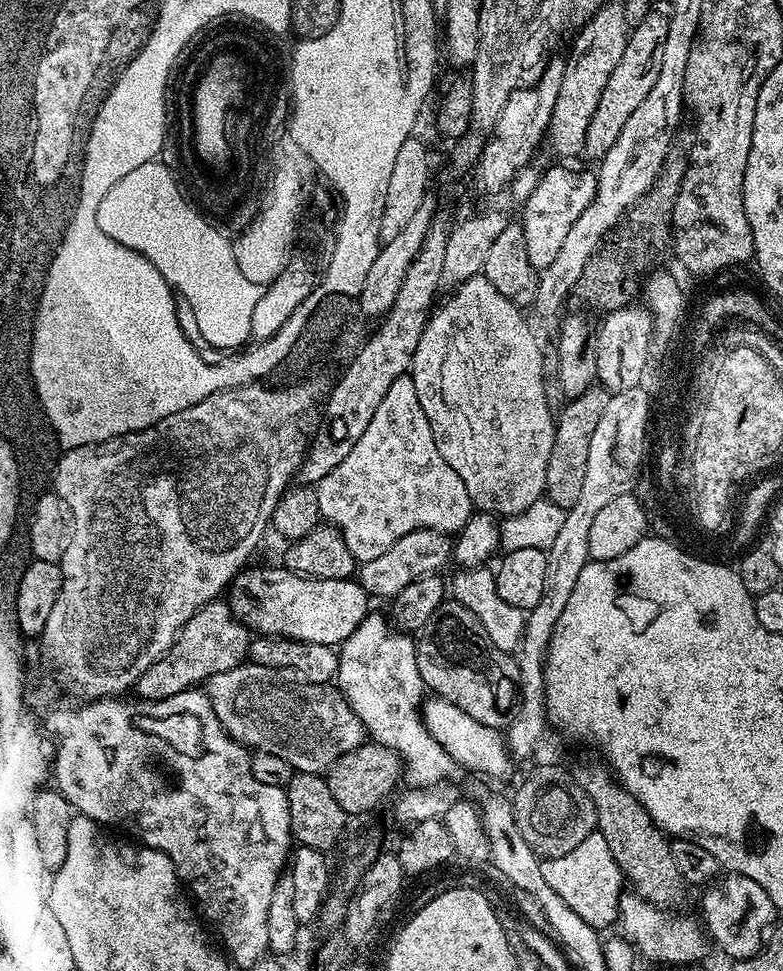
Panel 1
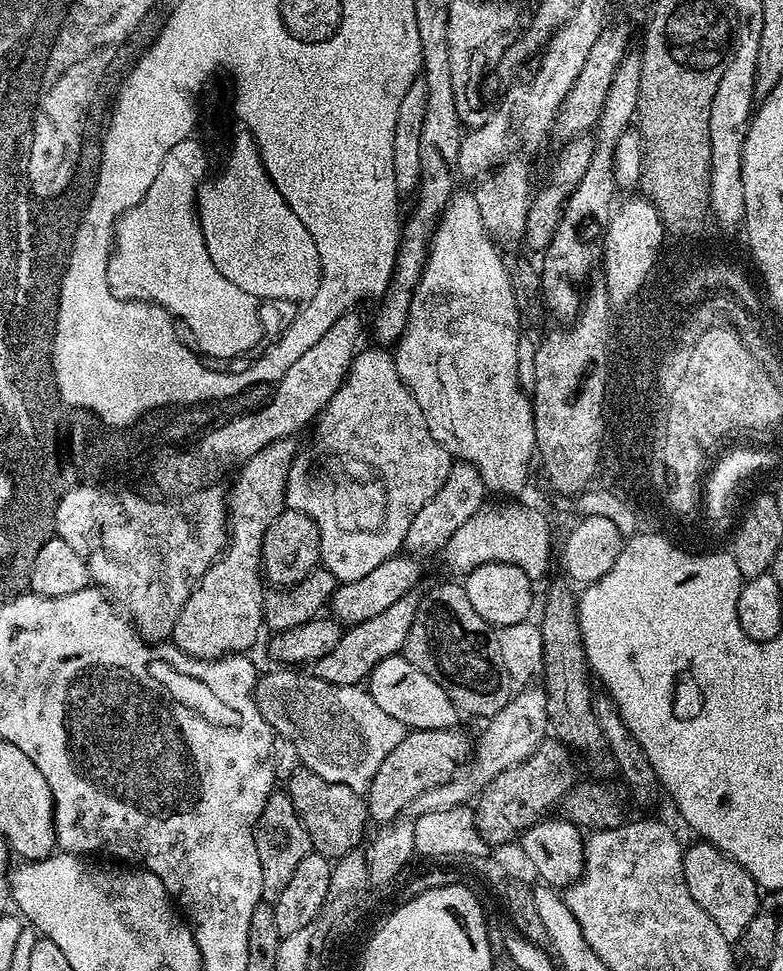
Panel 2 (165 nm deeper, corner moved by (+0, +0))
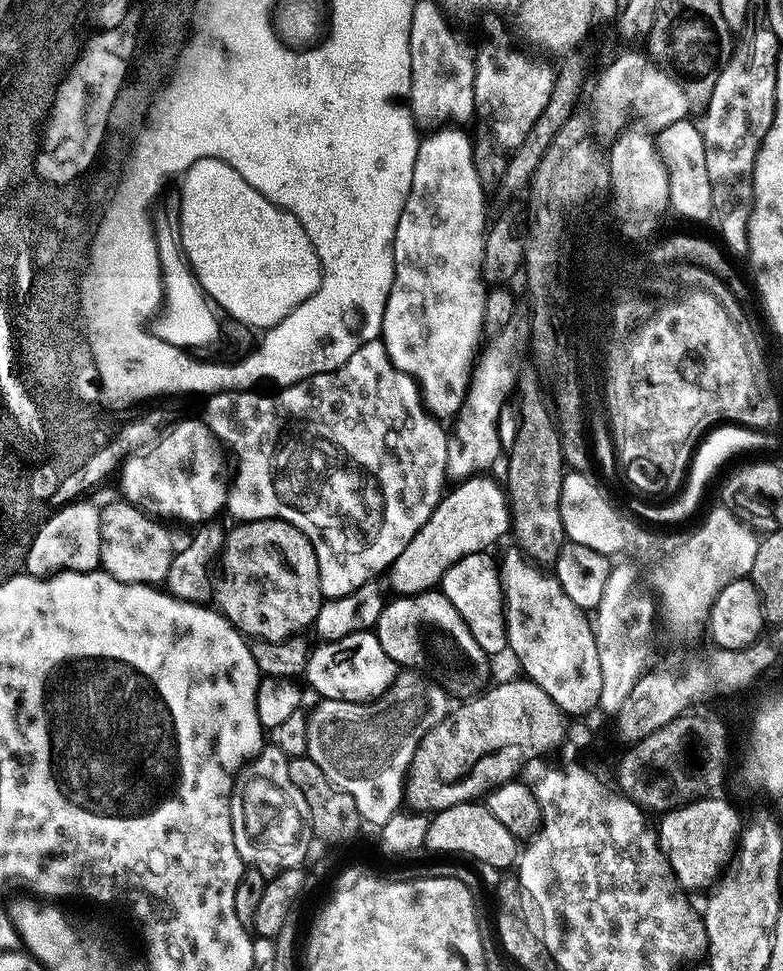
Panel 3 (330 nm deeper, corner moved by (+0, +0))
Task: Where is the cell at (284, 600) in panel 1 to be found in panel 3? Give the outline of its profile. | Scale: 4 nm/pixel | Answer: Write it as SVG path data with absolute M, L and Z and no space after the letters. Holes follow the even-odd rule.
M473 477L459 481L456 488L441 496L438 506L430 514L430 518L410 538L406 550L398 554L386 577L392 583L396 596L416 596L420 592L435 589L440 579L446 574L454 562L466 558L466 554L483 552L491 549L495 540L500 540L510 532L510 505L506 492L487 477Z

